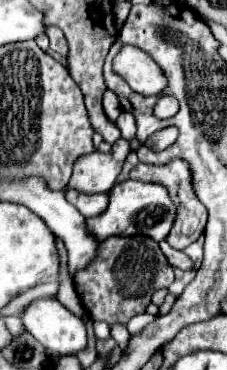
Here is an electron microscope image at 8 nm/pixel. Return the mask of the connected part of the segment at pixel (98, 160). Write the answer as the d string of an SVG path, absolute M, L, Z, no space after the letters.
M120 139L112 147L112 153L92 153L84 155L74 163L74 173L66 185L66 191L74 189L78 193L108 193L114 185L118 173L122 171L122 163L130 153L128 141Z

